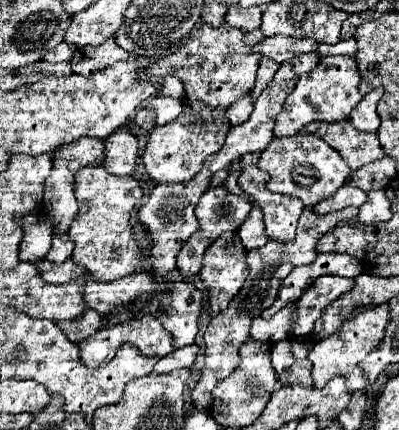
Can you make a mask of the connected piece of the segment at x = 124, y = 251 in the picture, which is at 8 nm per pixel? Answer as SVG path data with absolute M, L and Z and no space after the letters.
M88 166L76 174L74 194L80 212L68 230L76 244L72 260L84 266L98 282L112 282L142 270L144 248L138 244L130 224L132 208L144 196L140 184L132 176L114 176L104 166Z

